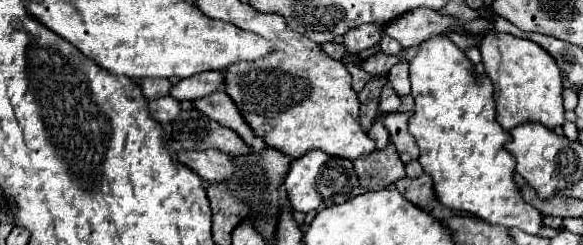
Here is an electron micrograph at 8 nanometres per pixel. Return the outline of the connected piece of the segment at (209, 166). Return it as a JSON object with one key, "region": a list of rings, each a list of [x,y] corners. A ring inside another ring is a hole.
{"region":[[[217,149],[207,151],[179,151],[179,161],[191,167],[205,181],[227,181],[233,177],[233,155]]]}

